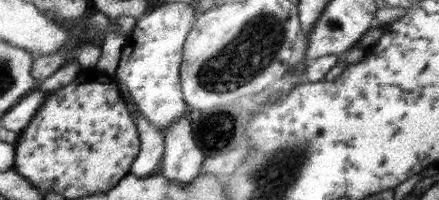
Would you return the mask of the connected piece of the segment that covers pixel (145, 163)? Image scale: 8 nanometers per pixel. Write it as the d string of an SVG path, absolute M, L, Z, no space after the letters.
M142 114L136 120L140 148L132 161L129 172L134 176L149 177L155 173L165 151L164 135L154 125L150 124Z

